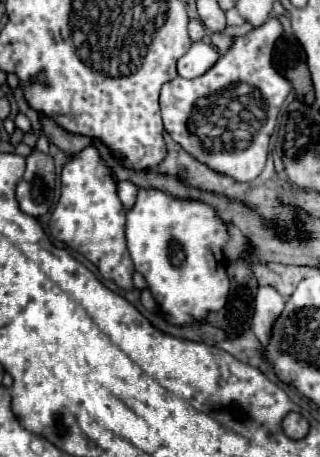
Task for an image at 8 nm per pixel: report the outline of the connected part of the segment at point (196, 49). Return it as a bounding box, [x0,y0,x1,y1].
[177,42,219,78]

